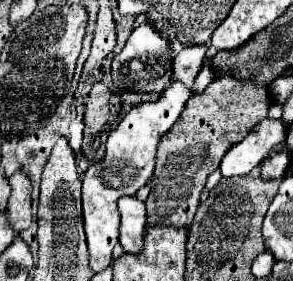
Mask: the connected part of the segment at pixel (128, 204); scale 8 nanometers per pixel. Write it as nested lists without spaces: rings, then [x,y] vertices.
[[[123,196],[119,198],[117,206],[121,212],[119,242],[125,252],[139,252],[145,236],[145,204],[135,196]]]

